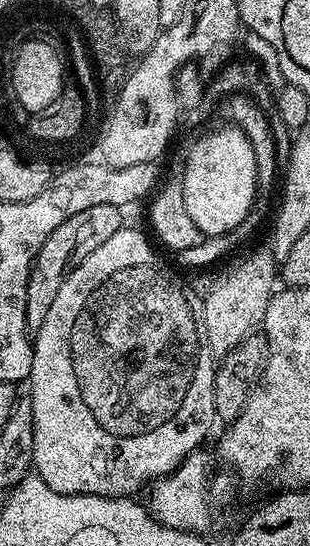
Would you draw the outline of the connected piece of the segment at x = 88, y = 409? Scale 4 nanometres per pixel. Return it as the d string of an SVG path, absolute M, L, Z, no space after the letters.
M124 228L113 232L113 236L109 236L109 240L105 240L105 244L101 244L101 248L97 248L97 252L89 252L89 256L85 256L85 260L81 260L78 268L68 276L65 284L61 284L61 292L57 292L57 300L53 300L53 308L49 308L49 316L45 318L45 324L37 331L33 338L33 364L31 365L31 376L29 385L29 397L31 407L33 408L33 470L38 474L41 480L45 480L45 484L49 484L49 488L53 488L53 492L61 492L62 494L92 494L93 496L101 496L102 498L125 498L128 496L138 495L138 490L150 487L156 480L164 478L166 474L174 472L179 465L184 462L193 453L194 450L200 449L204 445L203 437L211 430L211 425L216 425L217 411L215 408L215 372L217 369L216 355L212 354L209 348L209 340L205 338L205 320L203 319L203 311L201 309L201 298L197 293L194 294L161 259L155 255L155 250L151 247L152 239L142 234L139 230L130 230Z

